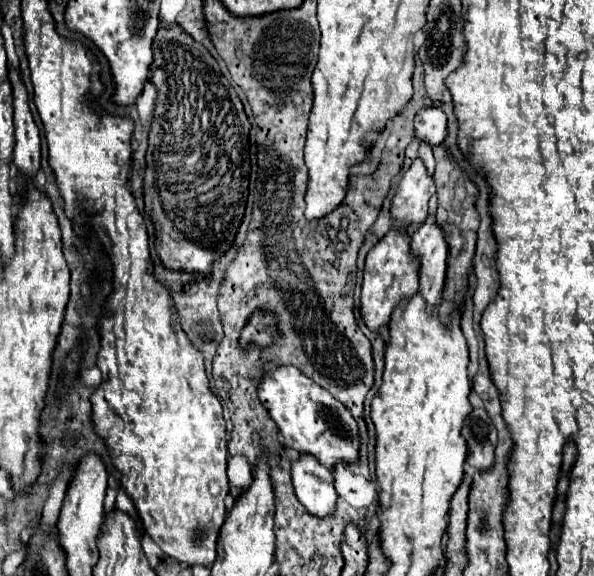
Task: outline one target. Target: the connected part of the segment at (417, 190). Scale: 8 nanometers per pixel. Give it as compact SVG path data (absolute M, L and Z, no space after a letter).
M415 158L405 172L391 204L391 214L397 226L419 226L427 218L427 204L437 194L435 178L427 172L421 158Z

